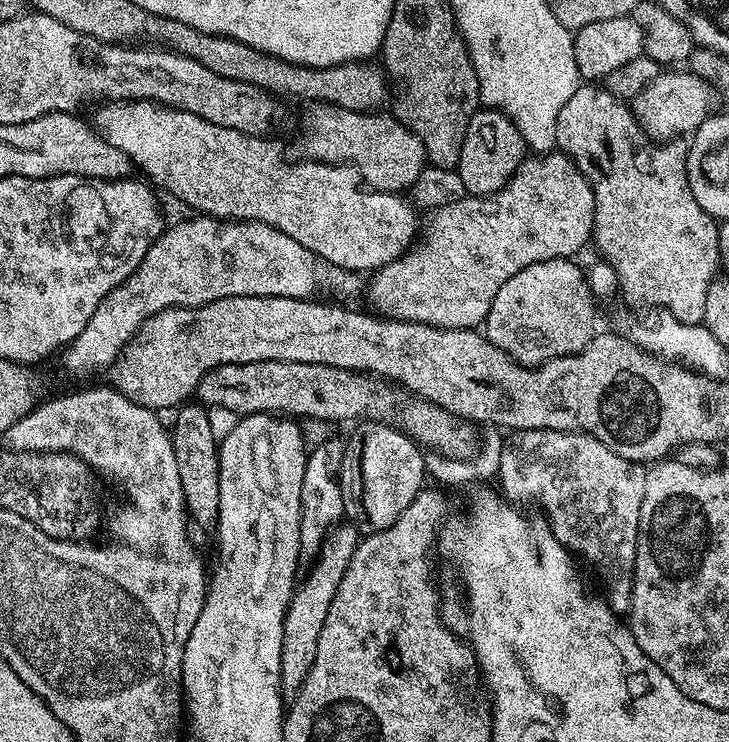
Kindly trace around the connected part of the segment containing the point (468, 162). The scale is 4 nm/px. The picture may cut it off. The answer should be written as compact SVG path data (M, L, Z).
M478 110L466 126L466 138L462 142L462 154L458 171L464 183L465 193L474 196L492 196L502 190L526 158L526 145L514 121L503 112Z

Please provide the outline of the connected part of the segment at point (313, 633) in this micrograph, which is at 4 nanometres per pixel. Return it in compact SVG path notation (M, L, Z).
M338 526L329 533L318 554L316 566L305 580L304 585L297 587L292 594L292 601L284 611L282 626L282 654L280 655L280 690L285 697L295 698L300 687L306 682L306 674L310 674L310 666L314 666L314 654L318 654L318 634L322 634L322 626L326 622L326 614L330 614L330 602L334 602L334 594L342 582L342 574L350 566L350 558L358 543L358 532L355 527Z

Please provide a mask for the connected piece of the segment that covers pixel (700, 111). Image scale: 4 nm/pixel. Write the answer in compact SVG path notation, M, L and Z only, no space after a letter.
M691 70L663 71L660 77L637 93L634 101L636 119L653 141L672 142L684 135L687 137L695 133L696 127L713 111L712 93L709 82Z

